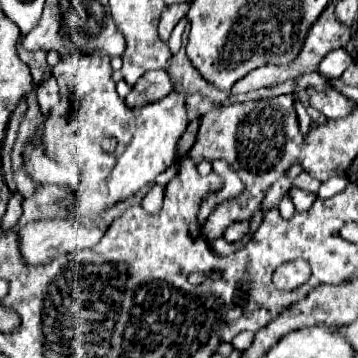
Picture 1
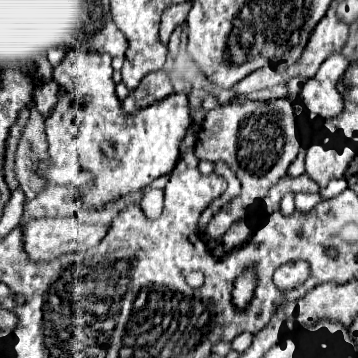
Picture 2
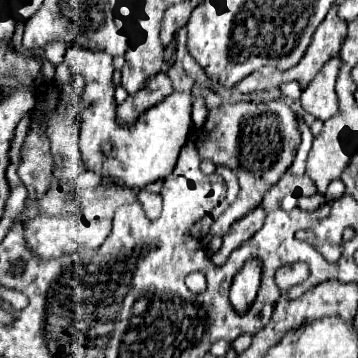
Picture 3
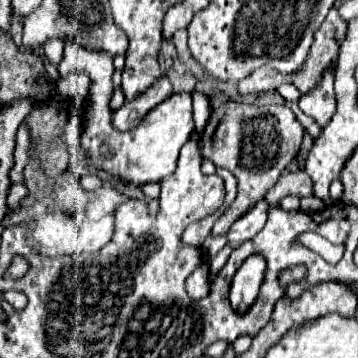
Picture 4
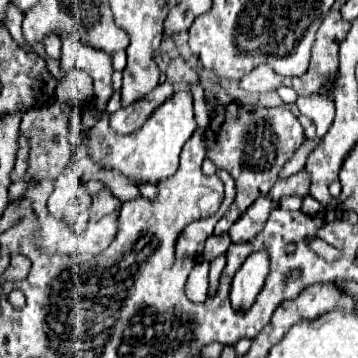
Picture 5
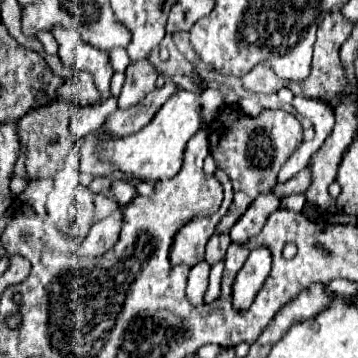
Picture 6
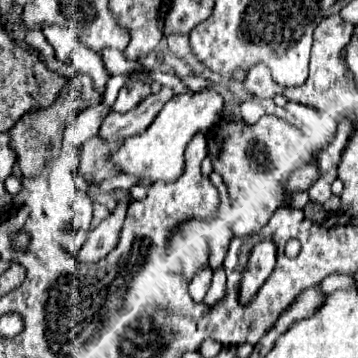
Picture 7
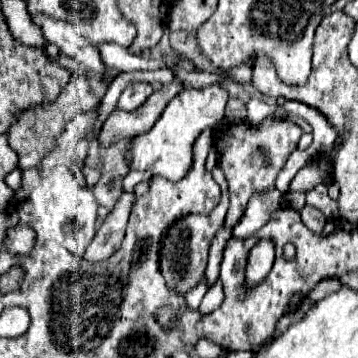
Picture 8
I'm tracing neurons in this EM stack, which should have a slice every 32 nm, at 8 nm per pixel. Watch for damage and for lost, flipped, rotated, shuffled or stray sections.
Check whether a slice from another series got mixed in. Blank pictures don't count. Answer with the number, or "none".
none

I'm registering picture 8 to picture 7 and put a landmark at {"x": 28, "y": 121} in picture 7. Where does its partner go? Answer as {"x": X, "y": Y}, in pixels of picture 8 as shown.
{"x": 31, "y": 118}

